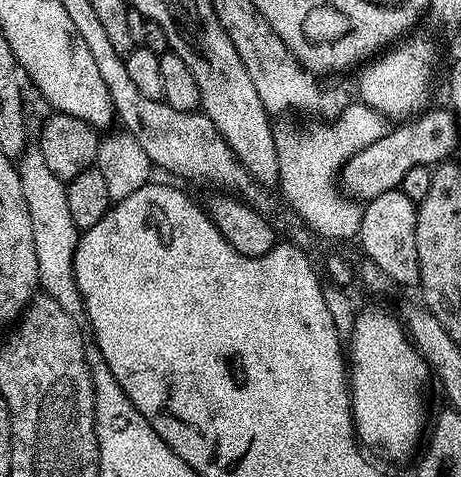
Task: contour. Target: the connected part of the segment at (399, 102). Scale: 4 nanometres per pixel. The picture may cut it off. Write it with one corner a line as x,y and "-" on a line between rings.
410,35
372,57
356,73
356,99
393,122
405,122
410,118
416,118
431,104
429,95
433,92
433,71
437,68
437,52
427,37
417,35

